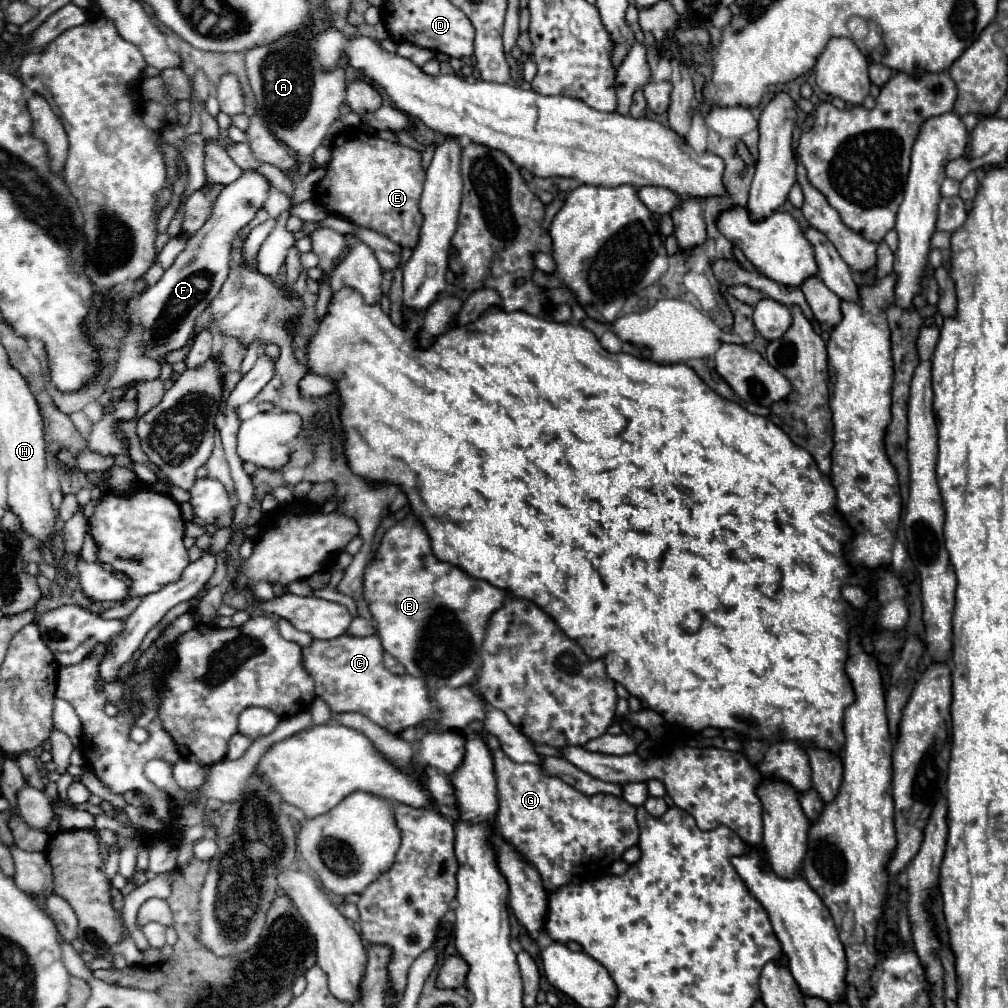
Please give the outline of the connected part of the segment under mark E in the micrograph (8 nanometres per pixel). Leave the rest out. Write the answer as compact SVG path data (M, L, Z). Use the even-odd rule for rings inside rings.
M343 130L333 138L333 158L325 178L315 186L313 200L331 214L351 220L363 228L385 234L403 248L415 248L421 232L419 200L425 182L421 152L383 140L375 134L363 136L355 130Z

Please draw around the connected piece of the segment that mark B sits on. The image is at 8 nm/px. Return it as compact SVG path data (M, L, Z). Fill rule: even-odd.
M407 516L383 534L377 552L363 574L363 598L369 604L385 652L397 658L407 674L423 678L429 688L459 688L475 682L481 670L479 650L487 620L497 608L501 608L505 596L505 590L499 590L485 580L473 580L461 568L437 560L431 552L429 536L415 516Z

